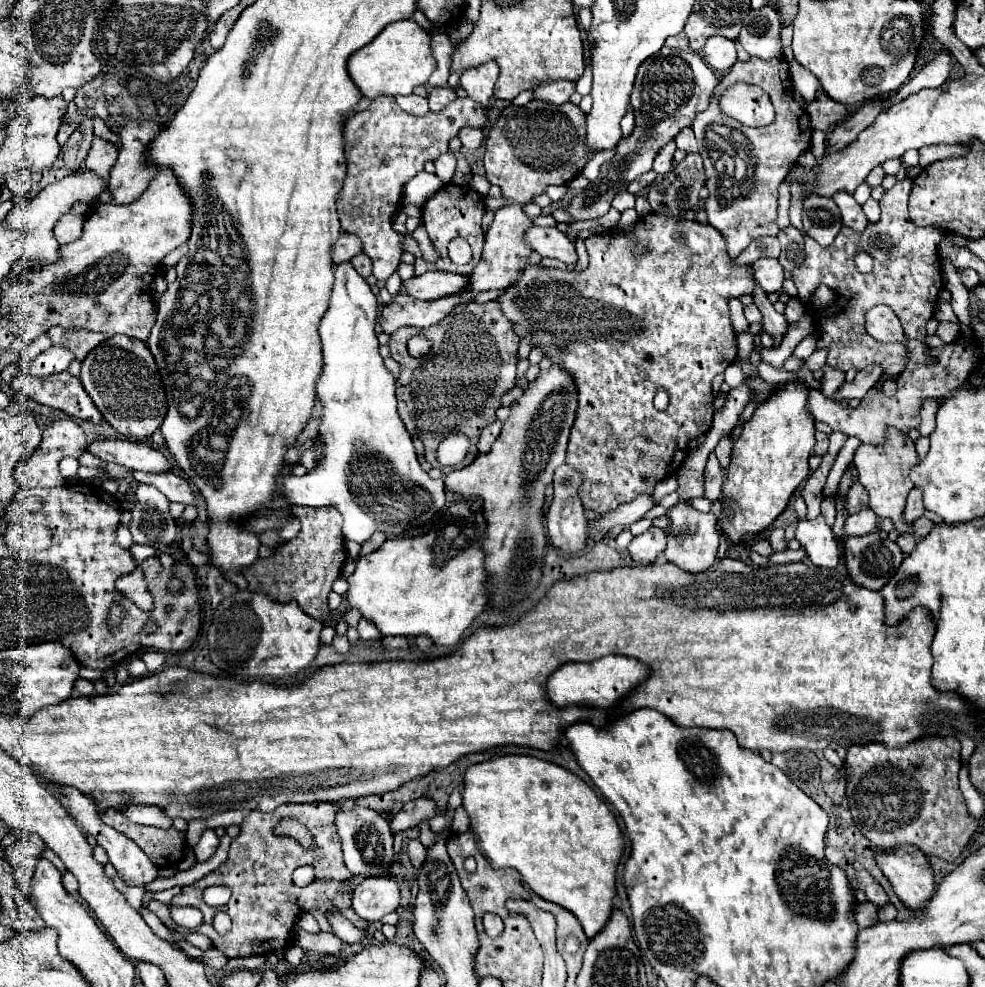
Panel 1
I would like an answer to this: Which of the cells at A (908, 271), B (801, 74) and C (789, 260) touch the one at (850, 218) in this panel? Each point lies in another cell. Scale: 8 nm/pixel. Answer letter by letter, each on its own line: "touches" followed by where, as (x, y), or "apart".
A: touches (855, 229)
B: apart
C: apart

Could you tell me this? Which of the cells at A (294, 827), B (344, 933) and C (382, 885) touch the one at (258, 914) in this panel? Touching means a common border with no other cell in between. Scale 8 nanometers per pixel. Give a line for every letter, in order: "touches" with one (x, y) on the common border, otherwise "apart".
A: touches (293, 836)
B: touches (346, 917)
C: touches (356, 913)

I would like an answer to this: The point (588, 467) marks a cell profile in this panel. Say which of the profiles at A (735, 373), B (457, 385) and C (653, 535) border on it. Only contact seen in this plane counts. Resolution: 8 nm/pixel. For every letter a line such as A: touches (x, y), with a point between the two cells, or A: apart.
A: touches (729, 365)
B: touches (509, 321)
C: apart

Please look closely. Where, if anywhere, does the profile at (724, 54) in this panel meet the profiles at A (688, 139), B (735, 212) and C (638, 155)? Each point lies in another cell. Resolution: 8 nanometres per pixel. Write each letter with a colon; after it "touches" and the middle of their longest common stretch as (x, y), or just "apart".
A: apart
B: touches (728, 69)
C: touches (708, 65)

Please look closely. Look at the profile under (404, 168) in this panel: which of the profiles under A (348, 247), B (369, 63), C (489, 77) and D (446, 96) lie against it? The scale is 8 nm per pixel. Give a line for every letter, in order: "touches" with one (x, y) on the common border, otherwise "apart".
A: touches (357, 237)
B: touches (384, 94)
C: touches (477, 102)
D: touches (444, 107)

